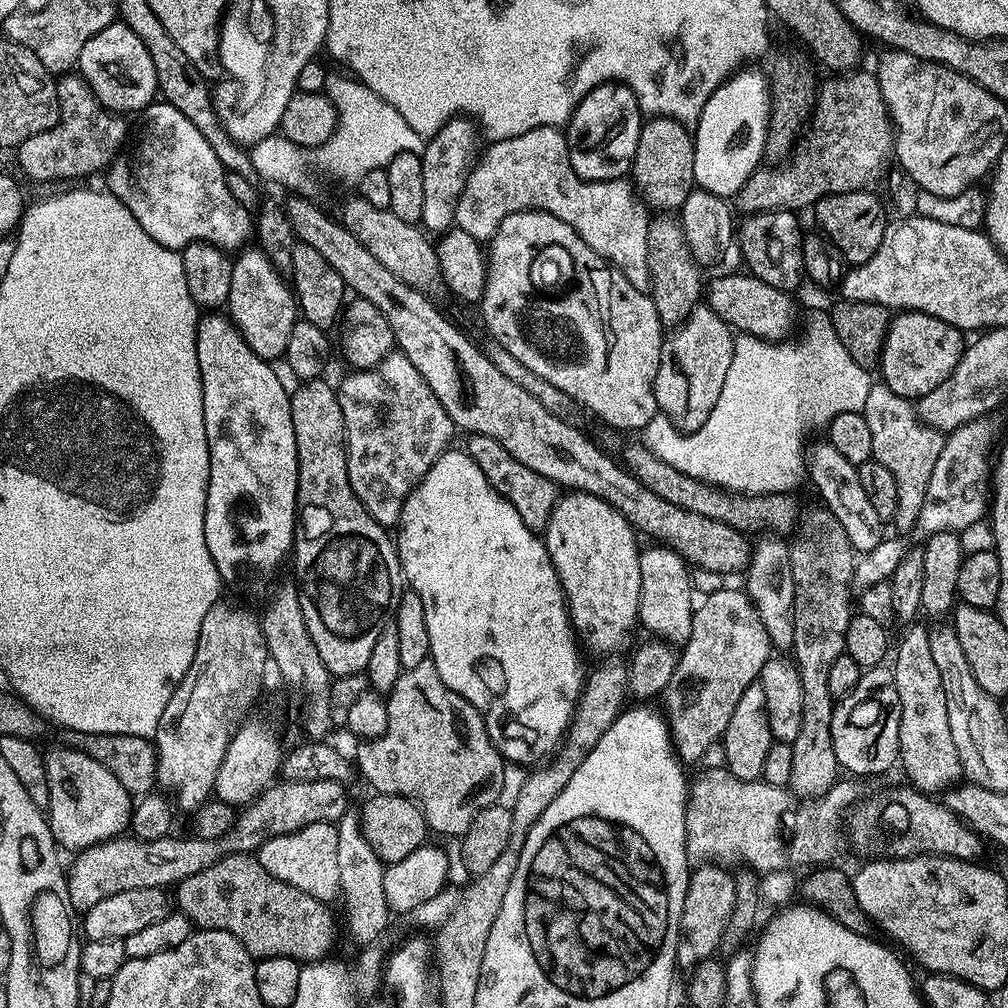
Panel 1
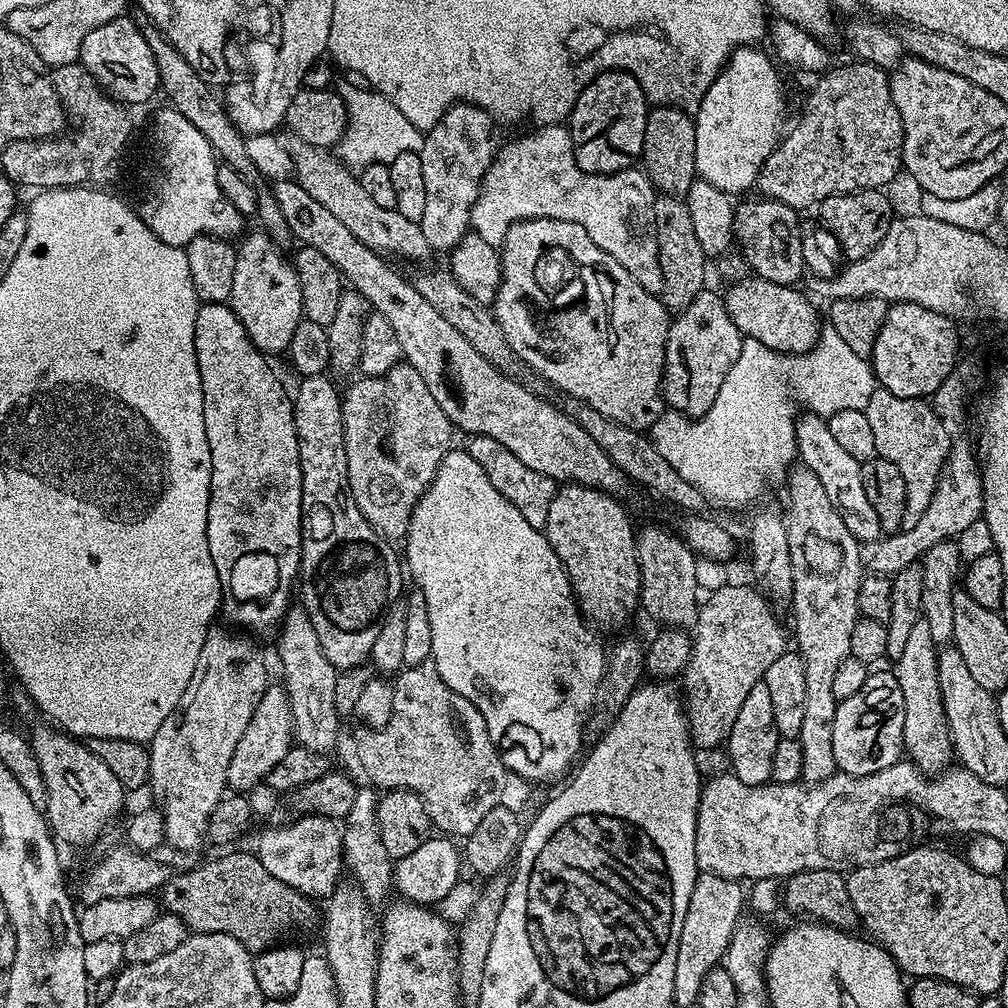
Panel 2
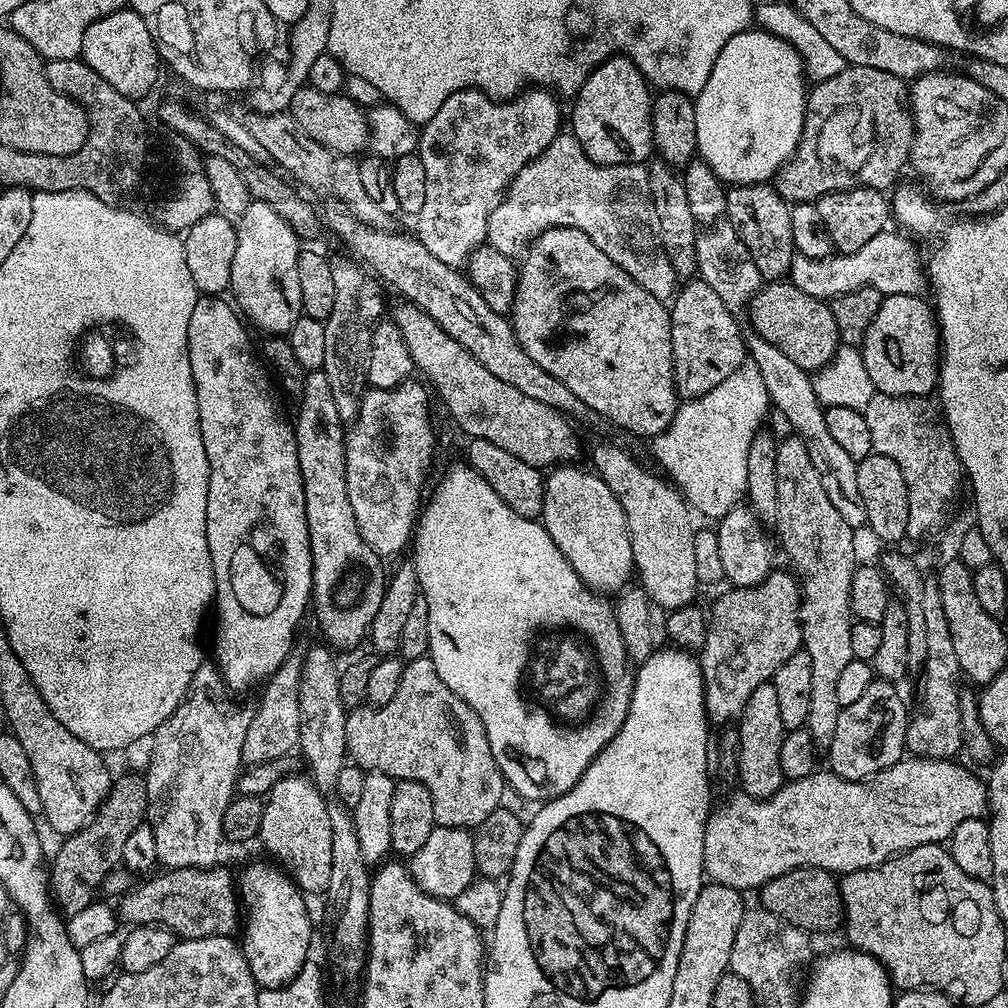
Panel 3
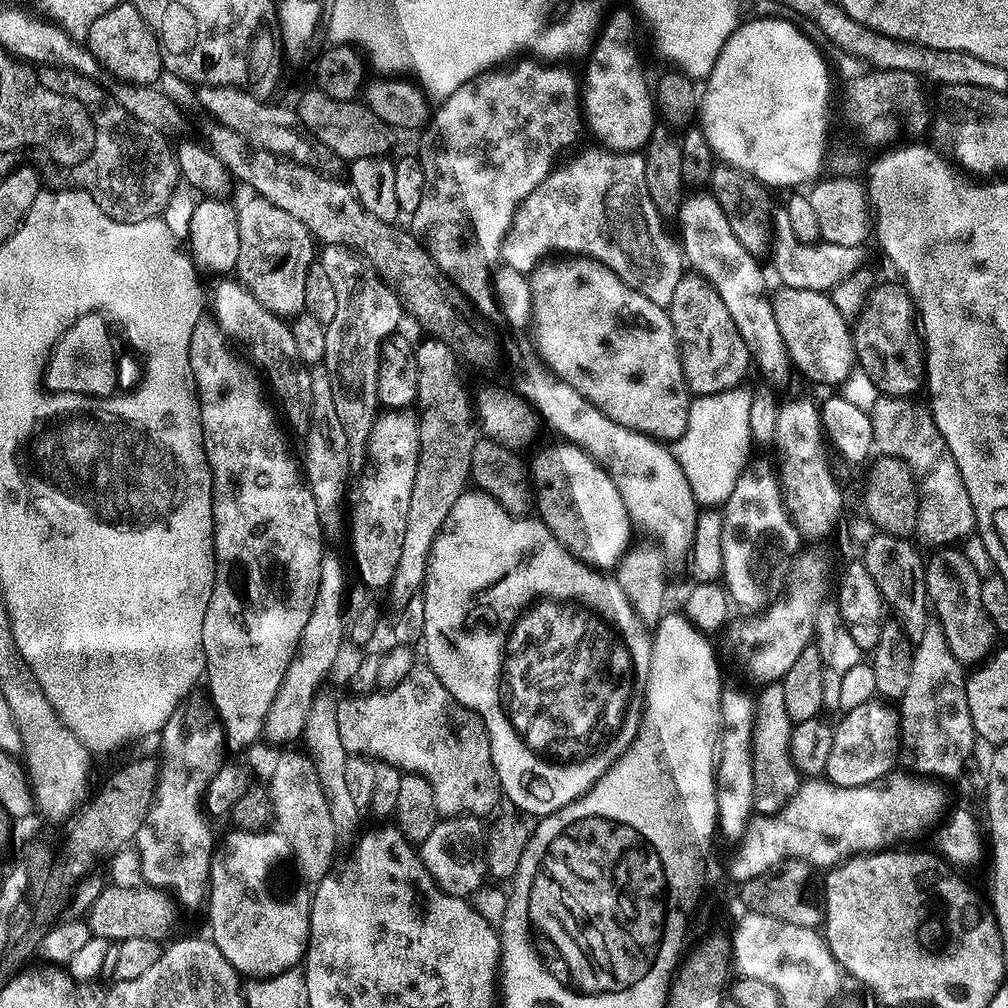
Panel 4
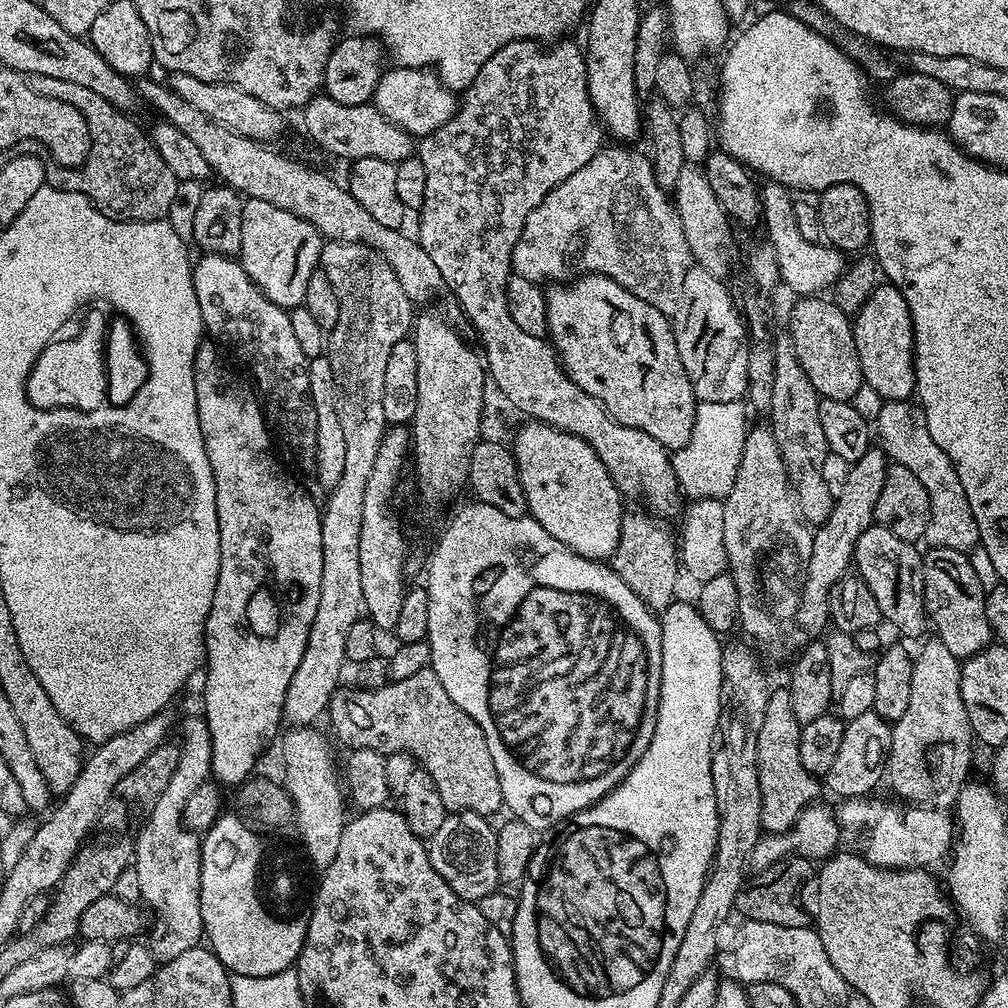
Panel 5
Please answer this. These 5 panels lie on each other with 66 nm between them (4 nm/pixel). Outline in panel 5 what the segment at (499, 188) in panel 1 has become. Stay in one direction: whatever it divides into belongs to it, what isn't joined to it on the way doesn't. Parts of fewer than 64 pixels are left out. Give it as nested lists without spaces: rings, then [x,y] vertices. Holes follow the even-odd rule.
[[[632,146],[608,147],[601,147],[580,170],[574,170],[570,178],[551,188],[544,195],[544,201],[530,210],[512,251],[512,271],[517,276],[537,282],[544,282],[547,276],[552,282],[563,281],[564,271],[572,267],[588,274],[608,276],[671,318],[678,294],[682,294],[686,270],[693,263],[691,248],[683,233],[682,218],[675,203],[658,186],[651,159],[645,153],[643,156],[635,152],[630,148]]]

